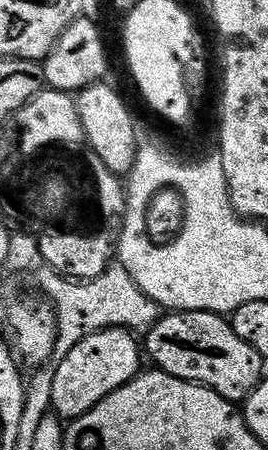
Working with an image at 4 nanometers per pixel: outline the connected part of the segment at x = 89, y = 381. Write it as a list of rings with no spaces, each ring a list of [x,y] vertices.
[[[106,326],[104,330],[77,340],[77,344],[73,344],[73,348],[69,348],[69,352],[65,352],[65,356],[56,361],[56,366],[51,370],[51,410],[59,413],[64,420],[80,418],[105,395],[140,373],[141,342],[135,338],[138,337],[124,326]]]

